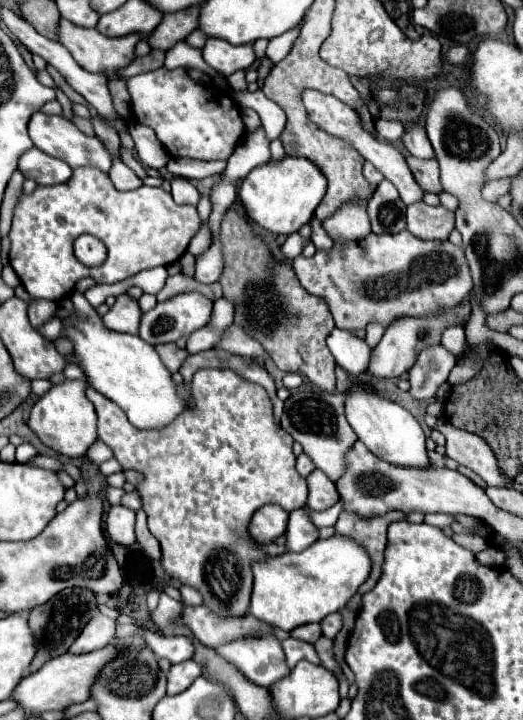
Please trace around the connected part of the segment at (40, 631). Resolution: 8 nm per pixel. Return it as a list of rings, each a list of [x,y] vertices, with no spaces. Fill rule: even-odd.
[[[73,587],[67,591],[61,591],[59,595],[55,595],[51,601],[35,607],[29,615],[29,623],[31,629],[35,631],[37,643],[39,643],[39,651],[29,667],[29,673],[37,671],[39,667],[43,667],[49,659],[67,653],[71,643],[77,639],[77,635],[81,633],[81,629],[95,617],[99,615],[99,603],[97,603],[97,595],[91,589],[81,589],[81,587]]]

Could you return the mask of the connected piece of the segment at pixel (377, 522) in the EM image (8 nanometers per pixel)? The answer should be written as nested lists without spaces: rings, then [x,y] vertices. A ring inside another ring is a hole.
[[[343,511],[335,525],[337,533],[343,533],[361,543],[371,555],[373,569],[369,579],[359,587],[359,595],[371,591],[383,573],[383,555],[387,547],[387,527],[393,521],[401,521],[407,515],[403,511],[389,511],[385,517],[361,517],[353,511]]]

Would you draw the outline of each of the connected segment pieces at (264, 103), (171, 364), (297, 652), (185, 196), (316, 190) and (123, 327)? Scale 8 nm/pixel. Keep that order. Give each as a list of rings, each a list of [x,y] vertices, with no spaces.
[[[247,89],[245,91],[237,91],[235,93],[235,101],[239,103],[239,107],[255,109],[259,113],[259,117],[261,117],[261,123],[263,123],[263,127],[267,131],[267,137],[269,139],[279,139],[279,135],[285,129],[287,115],[279,105],[275,105],[271,99],[267,99],[261,89],[255,91],[255,93],[251,93]]]
[[[169,343],[169,355],[165,355],[165,345],[159,345],[157,349],[161,351],[163,363],[171,369],[171,373],[177,373],[179,367],[183,365],[183,361],[189,357],[189,351],[187,349],[179,349],[175,343]]]
[[[289,637],[281,645],[283,645],[283,651],[285,651],[285,657],[287,657],[287,665],[289,667],[295,667],[297,661],[301,661],[301,659],[307,659],[307,661],[317,663],[317,665],[321,663],[315,647],[311,643],[307,643],[307,641],[299,641],[299,639]]]
[[[173,177],[171,179],[171,187],[173,187],[171,193],[173,193],[175,203],[181,203],[181,205],[197,205],[199,203],[201,193],[187,179]]]
[[[285,155],[279,161],[269,161],[261,167],[255,167],[255,171],[243,179],[239,189],[239,197],[247,209],[249,219],[277,235],[297,233],[305,223],[309,223],[325,193],[327,179],[323,171],[311,159],[297,155]]]
[[[119,295],[115,305],[101,317],[103,325],[109,331],[117,333],[137,333],[139,319],[141,319],[141,309],[137,301],[133,301],[127,295]]]

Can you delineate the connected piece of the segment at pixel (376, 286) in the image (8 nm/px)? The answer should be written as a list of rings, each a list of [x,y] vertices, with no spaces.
[[[409,231],[401,233],[385,233],[385,235],[367,235],[361,241],[343,243],[343,247],[333,247],[333,251],[317,251],[315,257],[307,259],[299,255],[293,259],[293,269],[301,281],[301,285],[327,301],[335,325],[339,329],[365,329],[371,321],[389,325],[395,317],[409,315],[409,317],[425,317],[437,315],[443,309],[451,309],[459,305],[469,291],[473,289],[469,263],[465,259],[465,249],[461,245],[453,245],[449,241],[423,241],[411,235]]]

